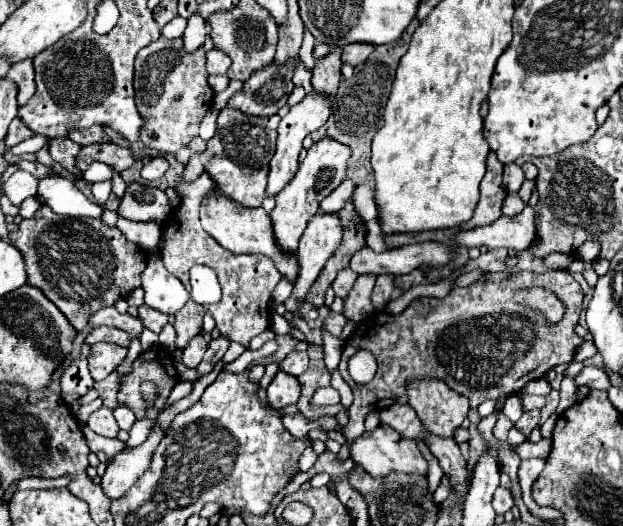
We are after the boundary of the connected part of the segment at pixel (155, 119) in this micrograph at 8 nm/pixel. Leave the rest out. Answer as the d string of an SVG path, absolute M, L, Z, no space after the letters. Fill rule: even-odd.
M164 36L138 52L134 90L136 108L140 116L144 116L144 128L140 130L140 140L144 142L144 146L174 154L198 136L198 126L204 114L210 110L214 98L214 90L206 80L208 72L204 54L204 48L186 52L182 38L168 40Z

